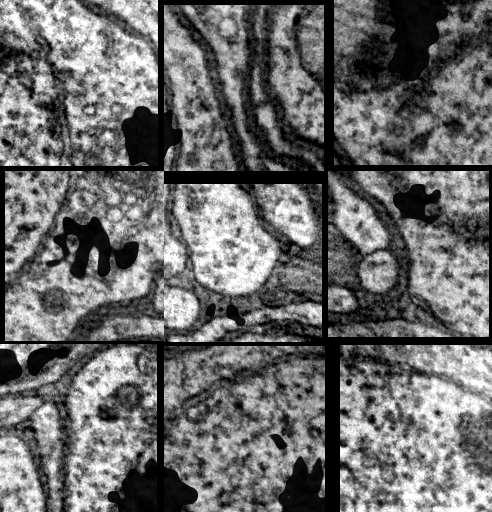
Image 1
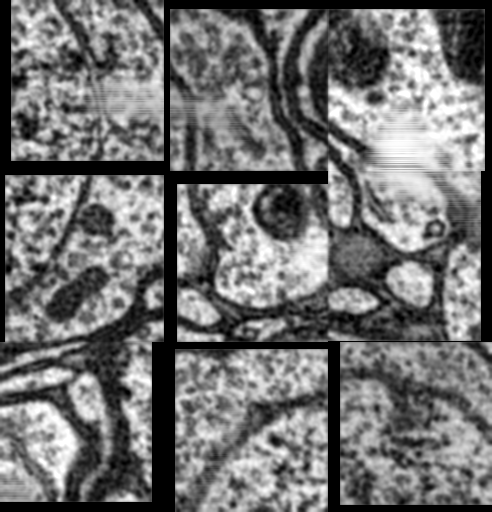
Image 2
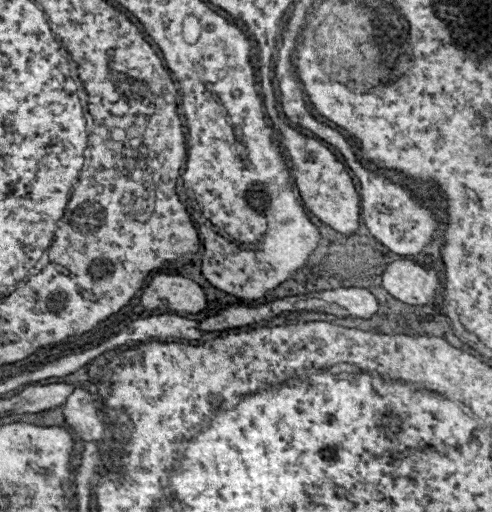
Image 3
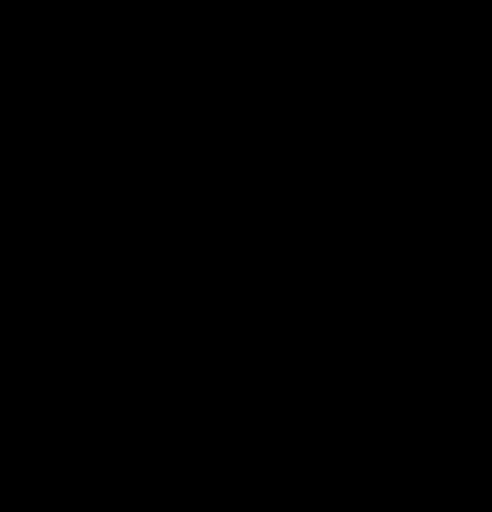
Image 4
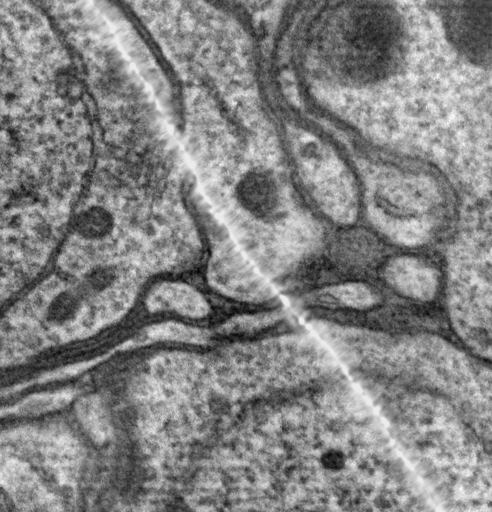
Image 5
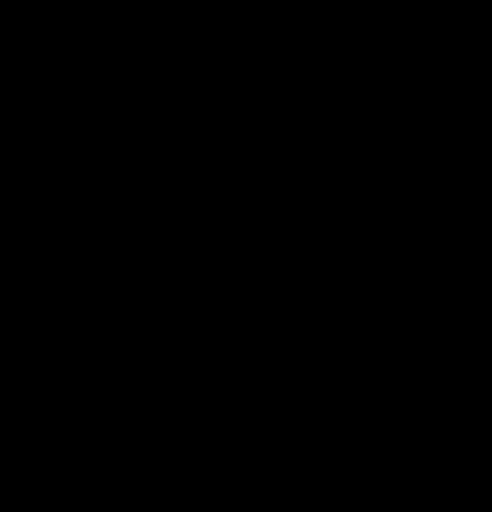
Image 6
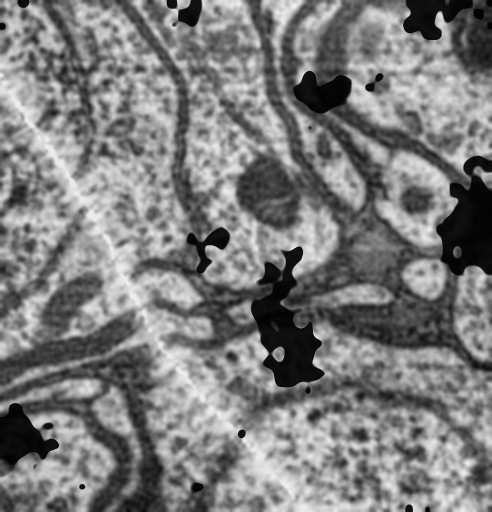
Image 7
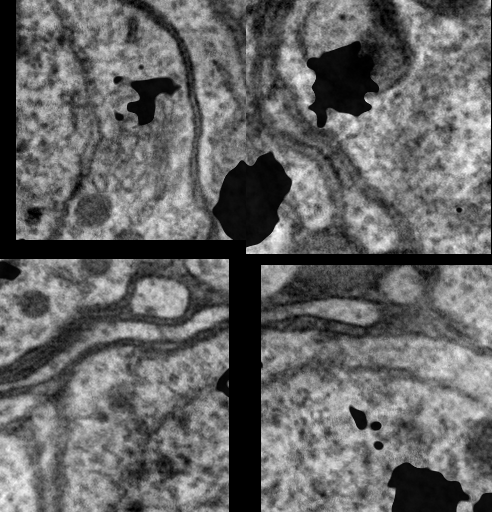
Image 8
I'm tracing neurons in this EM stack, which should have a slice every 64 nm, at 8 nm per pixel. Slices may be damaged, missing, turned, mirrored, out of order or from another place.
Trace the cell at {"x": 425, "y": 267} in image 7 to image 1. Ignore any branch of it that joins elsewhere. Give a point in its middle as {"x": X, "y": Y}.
{"x": 379, "y": 272}

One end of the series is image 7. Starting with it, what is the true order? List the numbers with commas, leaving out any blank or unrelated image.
7, 2, 5, 3, 8, 1

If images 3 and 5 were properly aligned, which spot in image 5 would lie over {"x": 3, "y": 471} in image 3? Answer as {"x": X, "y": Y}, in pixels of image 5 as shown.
{"x": 7, "y": 477}

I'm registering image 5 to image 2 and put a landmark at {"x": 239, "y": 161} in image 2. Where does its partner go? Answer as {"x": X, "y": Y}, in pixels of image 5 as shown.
{"x": 230, "y": 146}

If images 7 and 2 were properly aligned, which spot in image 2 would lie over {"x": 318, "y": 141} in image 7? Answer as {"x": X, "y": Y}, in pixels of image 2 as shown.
{"x": 326, "y": 155}

